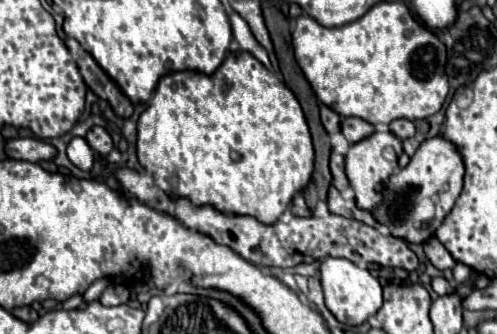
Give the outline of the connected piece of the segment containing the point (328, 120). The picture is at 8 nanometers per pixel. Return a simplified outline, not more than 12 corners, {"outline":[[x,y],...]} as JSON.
{"outline":[[319,105],[325,129],[339,131],[341,117],[327,105]]}

